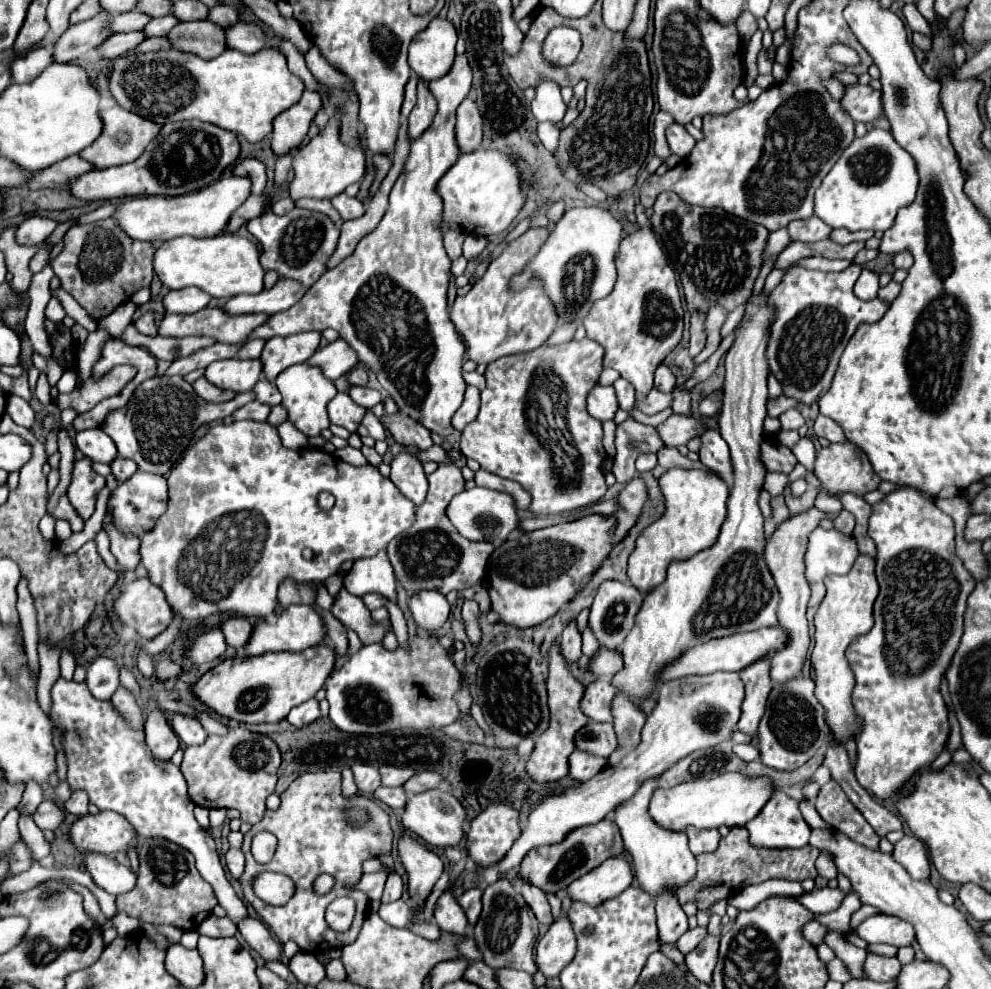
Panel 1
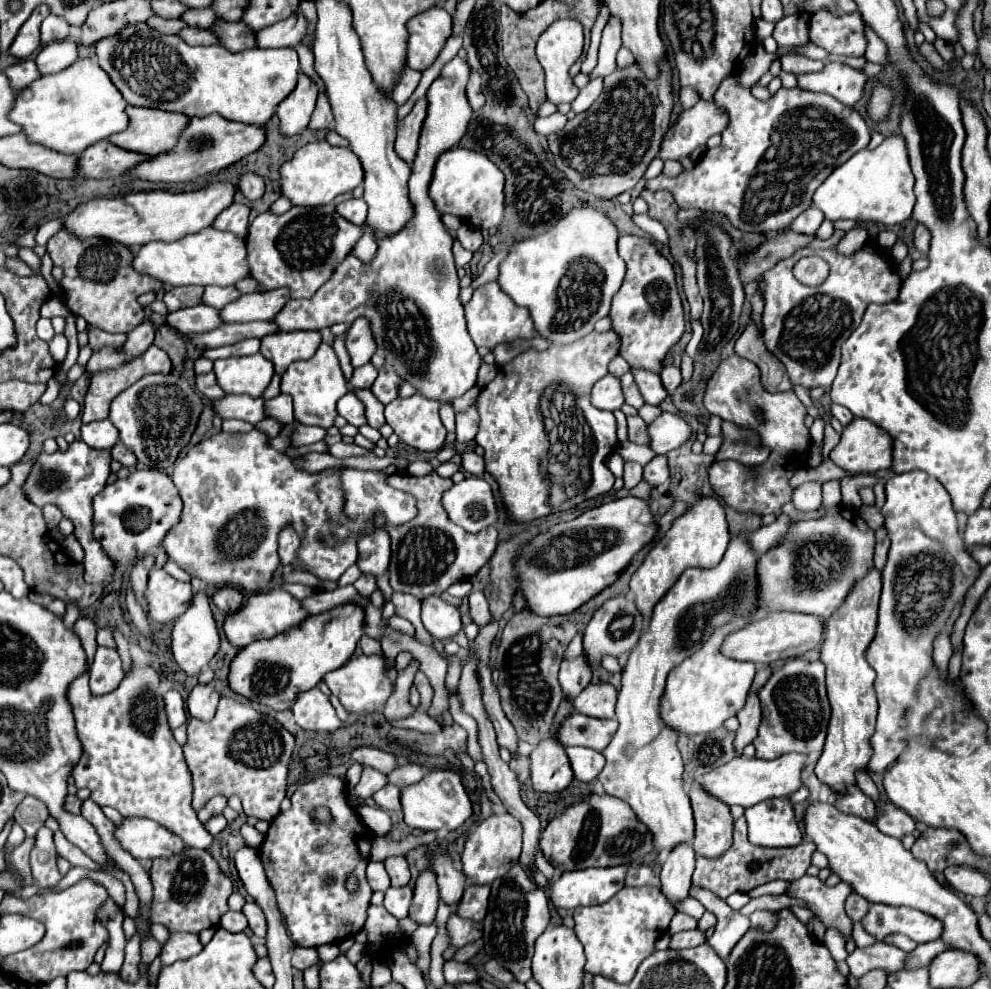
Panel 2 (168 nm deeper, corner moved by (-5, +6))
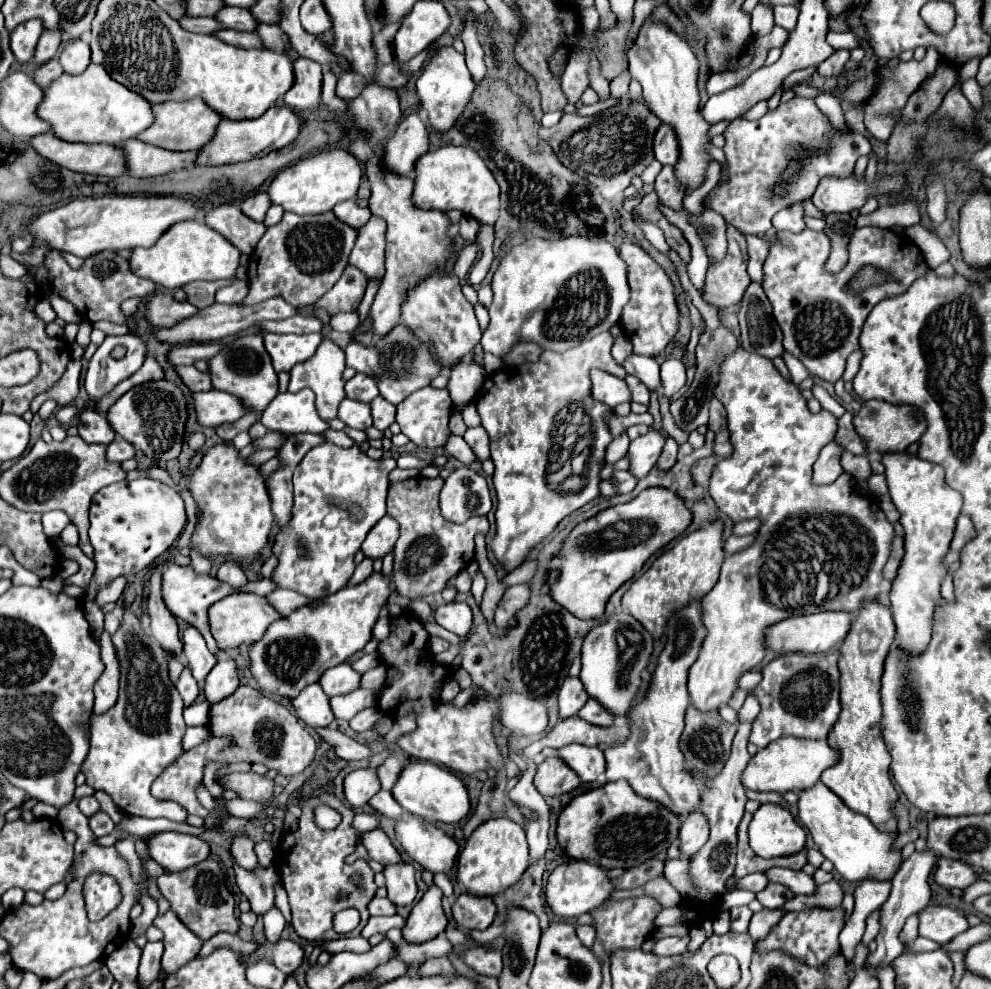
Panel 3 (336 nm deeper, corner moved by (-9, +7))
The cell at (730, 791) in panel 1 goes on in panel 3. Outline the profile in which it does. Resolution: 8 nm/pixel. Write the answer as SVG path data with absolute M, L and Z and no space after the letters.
M783 736L781 740L775 740L767 748L759 750L755 754L755 760L751 758L749 768L745 770L743 784L747 790L759 790L759 792L789 792L789 790L803 790L813 786L813 782L819 780L821 772L837 764L841 758L839 750L829 746L827 738L821 740L803 740L795 736Z

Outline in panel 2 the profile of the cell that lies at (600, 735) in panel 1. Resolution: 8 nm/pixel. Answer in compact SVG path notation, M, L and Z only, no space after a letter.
M573 713L561 723L561 731L557 733L557 737L565 747L581 745L595 751L603 751L613 739L615 731L617 731L615 719L597 719Z

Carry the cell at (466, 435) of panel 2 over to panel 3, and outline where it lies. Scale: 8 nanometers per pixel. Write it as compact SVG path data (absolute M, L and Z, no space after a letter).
M481 426L479 428L471 428L471 430L467 430L463 434L463 438L469 442L469 446L475 452L479 462L485 462L491 456L489 454L489 436L487 436L485 428L481 428Z

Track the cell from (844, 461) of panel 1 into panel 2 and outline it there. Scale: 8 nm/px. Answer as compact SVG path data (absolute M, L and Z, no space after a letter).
M853 419L841 433L841 441L829 459L847 473L875 473L891 467L889 435L871 421Z

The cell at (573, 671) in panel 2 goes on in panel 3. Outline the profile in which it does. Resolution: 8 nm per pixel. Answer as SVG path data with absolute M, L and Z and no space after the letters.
M567 678L559 690L559 716L561 718L575 716L581 710L581 706L585 706L587 700L589 700L589 694L585 692L581 680Z

